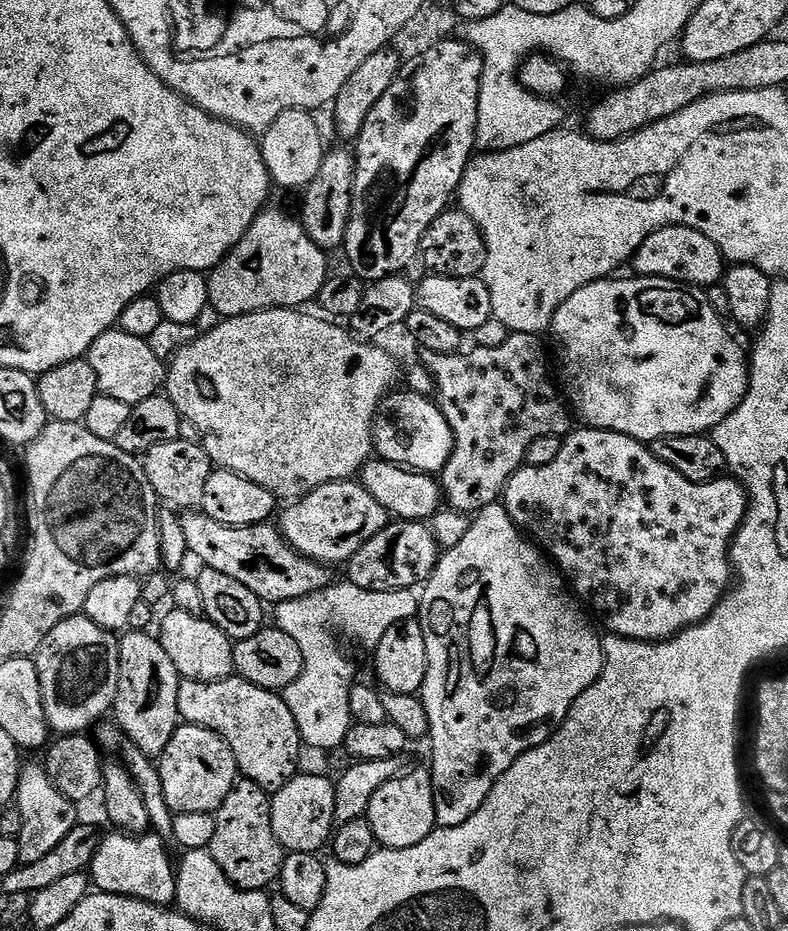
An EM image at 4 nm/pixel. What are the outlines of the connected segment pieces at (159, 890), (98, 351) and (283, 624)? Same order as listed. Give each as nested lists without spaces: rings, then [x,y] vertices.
[[[112,840],[104,852],[96,852],[90,865],[90,876],[99,891],[114,892],[117,896],[135,896],[149,904],[168,906],[173,903],[175,886],[178,886],[178,876],[173,861],[168,861],[168,855],[166,848],[156,848],[156,840],[144,840],[144,844],[124,844],[124,840]]]
[[[121,330],[103,332],[88,348],[86,359],[94,370],[99,391],[122,402],[135,406],[157,395],[166,380],[166,364],[156,357],[151,343]]]
[[[340,580],[336,582],[339,588],[342,588],[342,600],[338,598],[336,602],[332,602],[334,606],[330,608],[330,602],[326,602],[328,606],[324,608],[277,608],[273,607],[272,616],[275,625],[282,629],[286,634],[289,634],[294,638],[294,642],[297,643],[298,648],[302,652],[304,657],[304,664],[302,674],[295,679],[286,689],[283,689],[282,695],[287,706],[294,714],[296,719],[296,725],[300,731],[301,741],[305,745],[308,744],[312,748],[337,748],[339,749],[344,743],[346,734],[353,726],[352,711],[349,706],[344,706],[344,678],[348,677],[348,668],[346,668],[347,662],[340,662],[338,660],[328,660],[326,656],[328,653],[338,648],[338,638],[346,638],[352,642],[356,642],[362,646],[368,646],[368,648],[374,648],[382,640],[382,635],[386,630],[406,616],[403,613],[403,607],[399,602],[393,602],[393,604],[385,604],[386,596],[380,588],[375,589],[362,589],[356,585],[350,583],[347,580]]]

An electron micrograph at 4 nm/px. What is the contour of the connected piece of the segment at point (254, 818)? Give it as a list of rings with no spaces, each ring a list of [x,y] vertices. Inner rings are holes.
[[[241,779],[217,806],[213,820],[214,836],[207,850],[214,856],[215,862],[222,866],[226,878],[247,891],[267,889],[268,883],[271,880],[273,883],[279,877],[286,855],[272,829],[269,793],[252,780]]]

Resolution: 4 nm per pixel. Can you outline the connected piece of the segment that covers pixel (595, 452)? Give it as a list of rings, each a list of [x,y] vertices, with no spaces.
[[[580,426],[577,432],[572,432],[565,438],[564,445],[557,450],[556,457],[549,464],[532,464],[529,468],[518,469],[504,488],[502,503],[517,528],[531,534],[541,545],[548,544],[547,551],[551,559],[555,561],[565,577],[571,580],[572,576],[571,583],[574,588],[576,583],[575,591],[581,597],[592,595],[601,596],[604,600],[624,600],[624,605],[617,610],[616,617],[612,620],[611,631],[615,635],[626,636],[630,640],[659,642],[706,619],[725,595],[730,584],[729,545],[743,520],[748,497],[745,496],[745,491],[740,484],[732,478],[713,478],[707,482],[687,480],[678,470],[666,466],[666,462],[658,459],[651,447],[645,446],[641,441],[634,440],[631,436],[624,436],[620,432],[608,432],[604,428]]]

